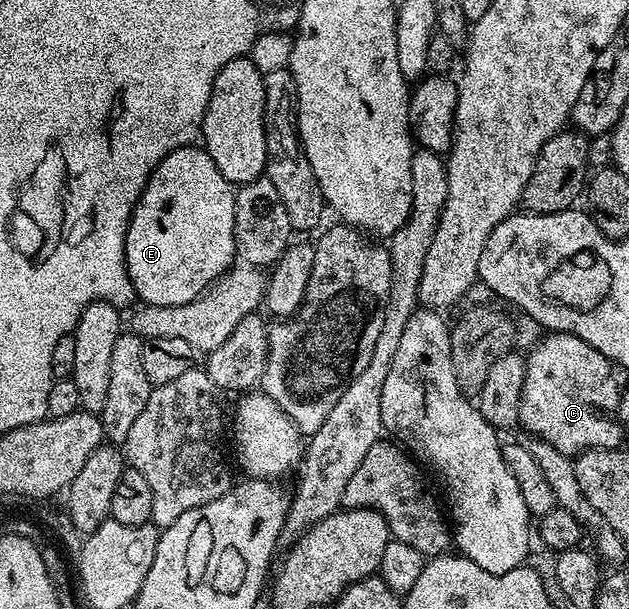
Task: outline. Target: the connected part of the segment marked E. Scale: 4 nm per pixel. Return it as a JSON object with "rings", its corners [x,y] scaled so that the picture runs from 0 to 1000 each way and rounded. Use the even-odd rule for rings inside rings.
{"rings":[[[316,238],[285,240],[281,246],[266,253],[245,276],[245,282],[238,291],[235,291],[232,309],[226,315],[223,327],[216,330],[216,340],[210,345],[210,360],[203,365],[200,401],[197,402],[197,425],[200,427],[200,440],[203,442],[210,470],[216,475],[216,489],[224,498],[237,502],[275,502],[277,499],[296,499],[302,493],[313,489],[323,476],[329,476],[350,452],[364,443],[375,424],[374,353],[375,312],[370,300],[362,299],[359,289],[353,289],[353,282],[347,282],[347,269],[340,269],[340,263],[334,263],[329,246]]]}

